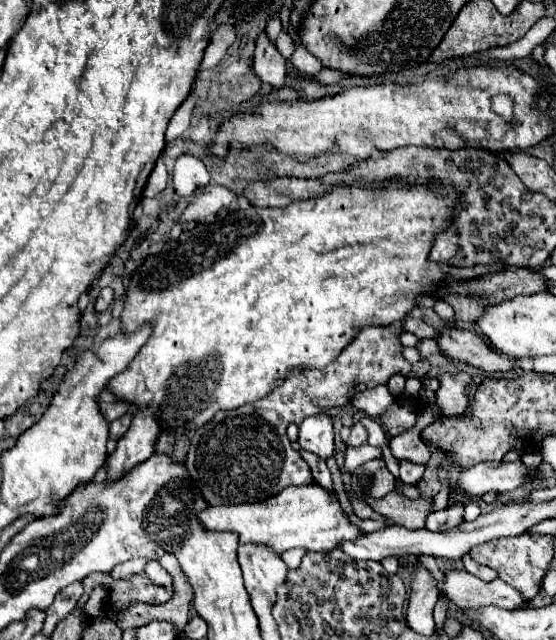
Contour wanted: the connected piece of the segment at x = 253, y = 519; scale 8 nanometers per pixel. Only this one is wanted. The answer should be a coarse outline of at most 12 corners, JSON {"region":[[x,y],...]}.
{"region":[[287,487],[259,503],[209,507],[207,529],[277,553],[329,551],[363,531],[337,493]]}

